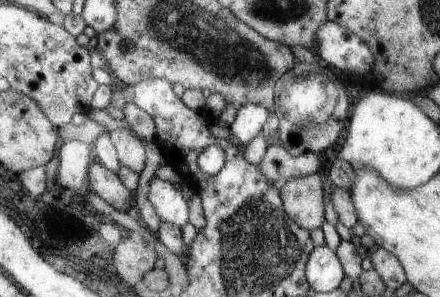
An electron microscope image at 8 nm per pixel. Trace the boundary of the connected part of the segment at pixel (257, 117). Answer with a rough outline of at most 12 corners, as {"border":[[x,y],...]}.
{"border":[[245,103],[229,124],[233,141],[247,146],[267,121],[267,107]]}

